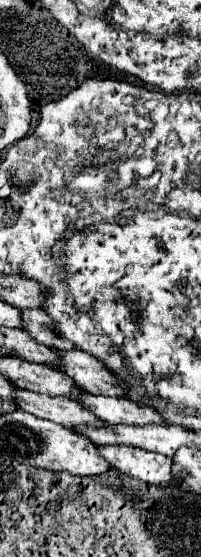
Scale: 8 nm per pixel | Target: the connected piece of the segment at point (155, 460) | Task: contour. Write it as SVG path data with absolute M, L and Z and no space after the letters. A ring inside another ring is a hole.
M100 445L100 455L120 473L142 479L150 485L178 483L172 473L172 459L154 451L126 447L126 445Z

